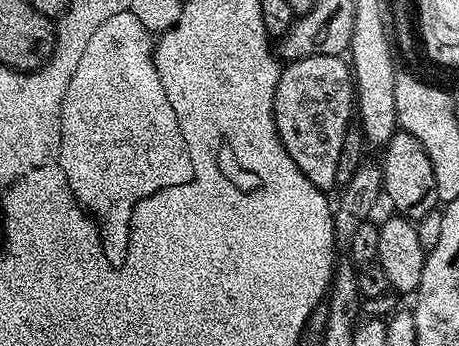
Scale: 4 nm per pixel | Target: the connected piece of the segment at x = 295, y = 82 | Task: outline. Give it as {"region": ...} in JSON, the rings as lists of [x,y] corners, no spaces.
{"region":[[[340,55],[299,58],[279,73],[274,92],[274,122],[279,139],[297,168],[324,192],[335,186],[337,162],[354,104],[350,67]]]}

